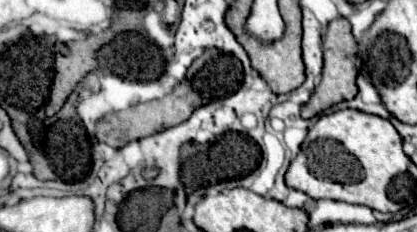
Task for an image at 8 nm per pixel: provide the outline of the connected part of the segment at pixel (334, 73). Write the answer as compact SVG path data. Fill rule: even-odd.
M337 18L329 22L325 42L323 42L323 78L315 88L311 100L301 108L301 116L313 118L337 102L355 98L357 94L355 78L357 78L357 42L351 34L351 24L345 18Z

